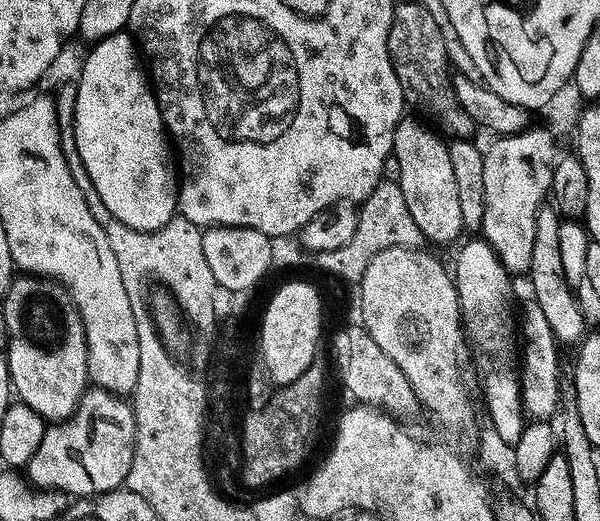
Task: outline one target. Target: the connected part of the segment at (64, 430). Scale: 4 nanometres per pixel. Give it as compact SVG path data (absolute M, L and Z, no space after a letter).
M89 390L72 417L46 429L25 474L30 485L43 492L54 491L77 500L101 497L126 485L136 442L137 417L132 405L106 390Z

